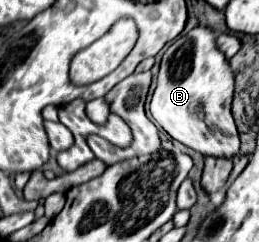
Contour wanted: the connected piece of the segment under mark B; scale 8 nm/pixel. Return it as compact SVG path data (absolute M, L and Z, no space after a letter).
M195 26L191 32L171 42L161 60L149 110L157 126L187 148L203 156L235 158L241 144L231 116L235 76L223 52L215 48L215 36L211 28Z

